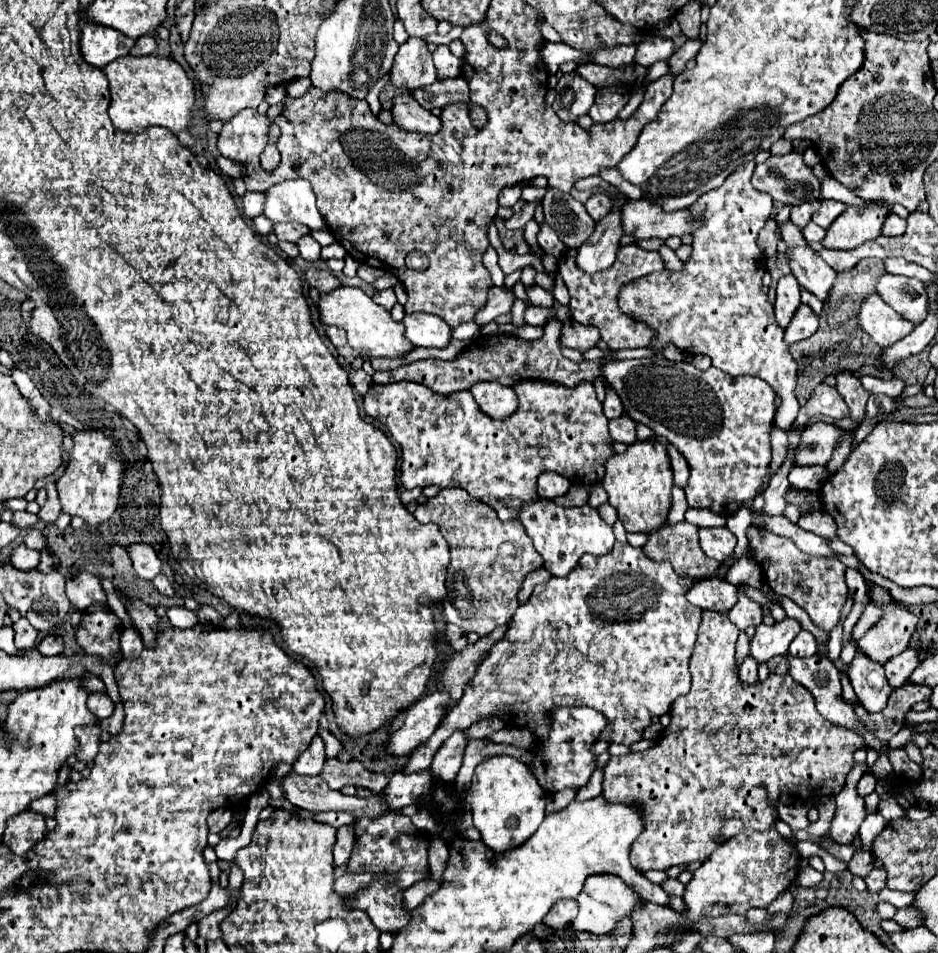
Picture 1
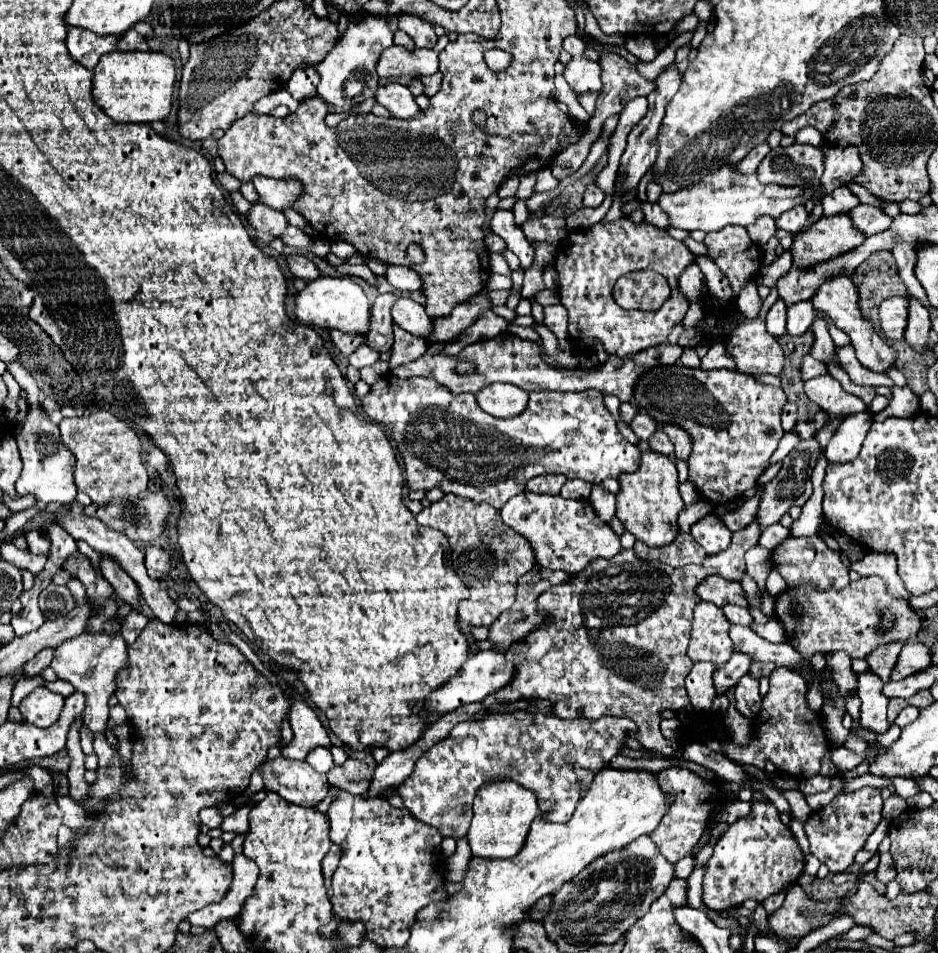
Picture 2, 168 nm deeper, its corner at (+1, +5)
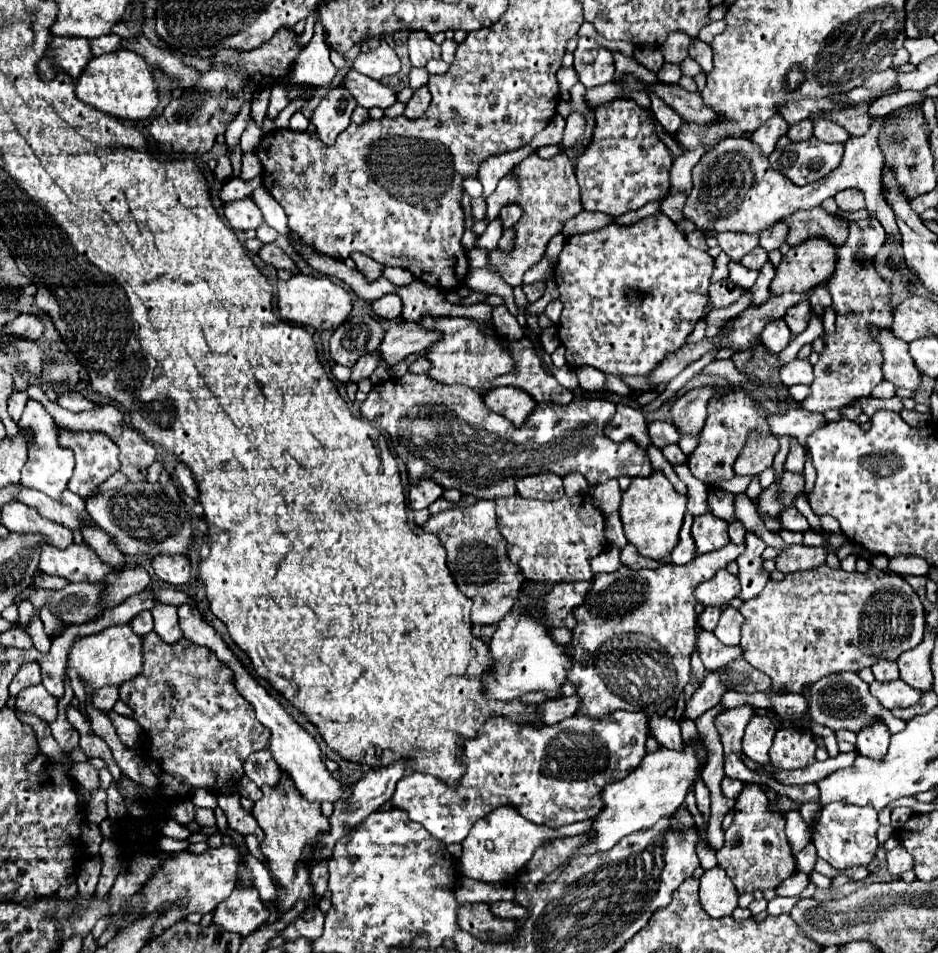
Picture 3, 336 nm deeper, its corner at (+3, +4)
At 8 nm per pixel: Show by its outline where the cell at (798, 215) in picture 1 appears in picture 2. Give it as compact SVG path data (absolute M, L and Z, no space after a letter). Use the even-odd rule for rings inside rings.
M796 207L792 211L782 213L782 217L776 219L776 227L784 229L788 233L800 233L804 229L804 223L808 221L808 213L804 207Z

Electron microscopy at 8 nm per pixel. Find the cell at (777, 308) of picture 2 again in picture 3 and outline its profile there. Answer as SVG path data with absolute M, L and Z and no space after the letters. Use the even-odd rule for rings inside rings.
M782 318L768 322L768 326L762 330L762 344L768 346L776 354L782 352L790 340L792 340L792 332Z

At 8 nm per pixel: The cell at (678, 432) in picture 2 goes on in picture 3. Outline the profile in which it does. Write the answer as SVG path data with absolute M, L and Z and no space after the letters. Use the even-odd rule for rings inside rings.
M712 386L694 388L670 406L672 424L680 430L680 434L690 434L690 436L700 434L706 418L708 394L712 394Z

